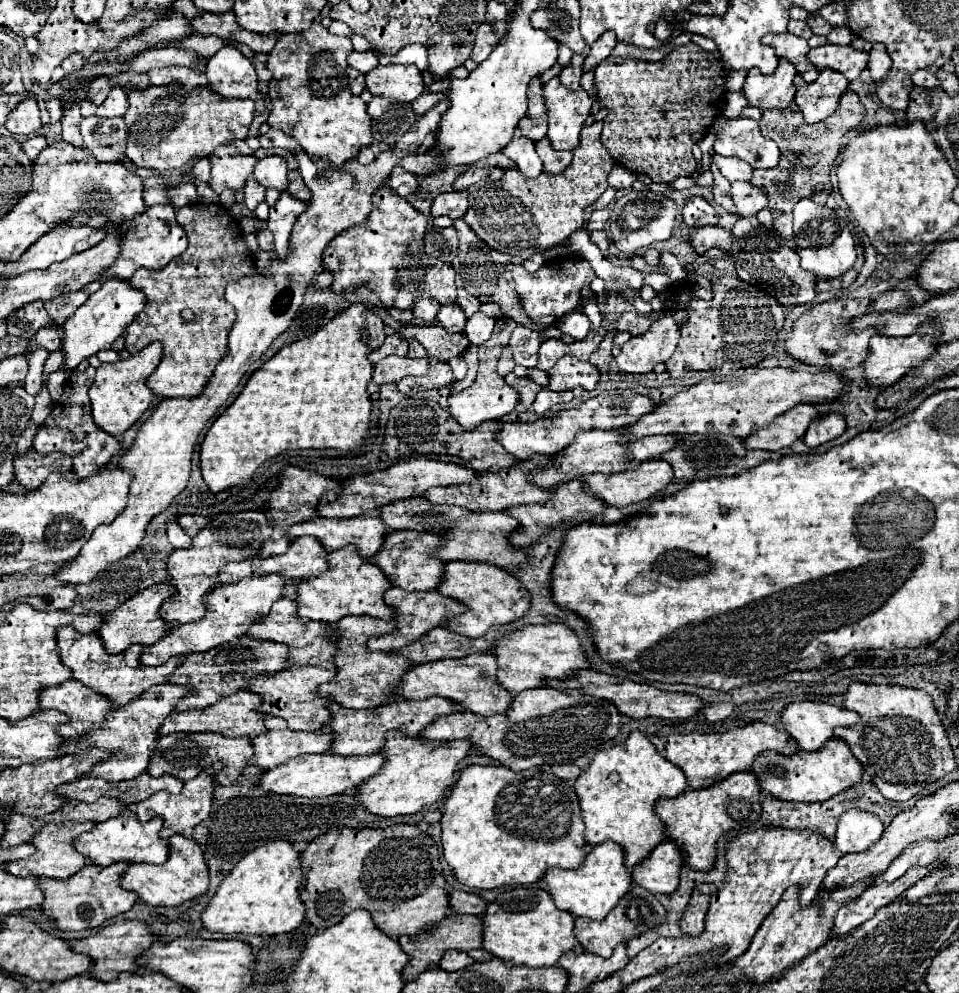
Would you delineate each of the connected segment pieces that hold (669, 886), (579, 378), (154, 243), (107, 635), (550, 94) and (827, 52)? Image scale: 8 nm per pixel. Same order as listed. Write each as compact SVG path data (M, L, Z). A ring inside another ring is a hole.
M665 841L653 853L633 867L633 881L651 893L673 893L679 887L683 855L673 841Z
M567 355L549 371L549 389L551 391L571 391L575 387L583 387L591 391L595 389L599 379L601 379L601 373L595 365L583 363L577 357Z
M153 205L145 213L137 215L135 219L121 223L121 227L125 231L125 237L123 237L125 241L121 245L121 253L119 253L117 261L101 275L101 279L105 279L105 277L129 279L129 277L133 277L133 273L139 267L163 269L167 263L177 259L187 249L187 233L181 225L177 225L173 205Z
M167 583L151 585L151 587L143 589L143 591L139 591L135 597L131 597L123 605L119 605L115 611L107 613L103 625L97 631L99 637L105 641L105 649L109 653L121 653L133 643L153 645L157 641L161 641L161 637L165 637L165 633L169 633L169 629L171 629L171 625L159 615L163 601L167 601L169 597L175 597L173 585L167 585Z
M557 77L543 85L543 99L549 115L547 137L557 151L573 151L579 145L579 133L591 105L595 101L593 91L569 91Z
M831 43L811 49L807 53L807 57L819 71L831 67L831 69L843 73L847 77L847 81L857 79L869 61L869 55L861 49L855 49L851 45L831 45Z

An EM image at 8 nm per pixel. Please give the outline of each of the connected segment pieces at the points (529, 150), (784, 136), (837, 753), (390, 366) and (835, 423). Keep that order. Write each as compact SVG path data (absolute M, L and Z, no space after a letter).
M517 129L511 143L503 149L503 153L513 159L517 163L517 169L525 175L525 177L537 177L543 171L541 159L535 153L535 143L529 141L527 137L521 135L521 131Z
M849 89L839 101L839 109L833 115L829 115L825 121L819 121L817 125L807 125L795 103L791 103L787 109L765 111L763 117L759 119L761 133L779 145L781 161L773 169L755 169L749 183L753 187L761 187L767 191L767 197L769 197L767 207L773 213L773 225L783 239L793 237L793 229L791 229L793 217L789 217L789 215L791 215L793 205L799 199L809 197L817 205L825 205L827 197L833 193L829 171L835 165L837 155L841 153L839 151L841 139L849 131L857 129L863 123L865 115L867 115L867 111L865 111L863 103L859 101L859 95Z
M839 737L829 739L823 749L819 751L797 751L791 757L785 757L775 751L761 753L753 763L753 773L759 779L761 791L771 793L785 801L825 801L829 797L835 797L837 793L853 787L861 781L865 769L861 769L861 763L857 757L853 757L849 745L841 741Z
M385 357L375 365L373 383L385 385L385 383L397 383L403 377L421 377L429 371L429 361L423 359L411 359L411 357Z
M837 413L823 415L819 421L813 421L809 425L803 441L807 447L817 447L821 443L827 443L827 441L839 437L845 429L847 429L847 425L841 415L837 415Z

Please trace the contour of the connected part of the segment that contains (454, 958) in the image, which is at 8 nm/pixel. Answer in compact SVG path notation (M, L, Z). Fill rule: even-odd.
M447 951L443 955L439 967L445 969L445 971L457 971L457 969L463 969L463 967L467 967L471 963L475 963L475 961L467 953L463 953L463 951Z

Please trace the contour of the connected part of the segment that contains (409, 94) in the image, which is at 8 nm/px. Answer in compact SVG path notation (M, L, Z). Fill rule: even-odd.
M379 65L367 73L367 89L373 95L411 103L425 91L425 83L415 65Z

